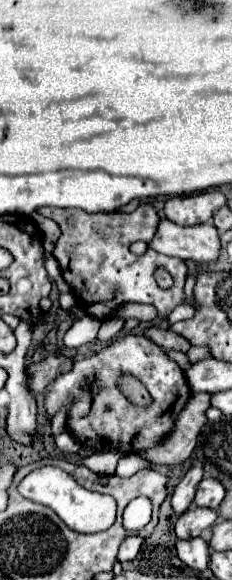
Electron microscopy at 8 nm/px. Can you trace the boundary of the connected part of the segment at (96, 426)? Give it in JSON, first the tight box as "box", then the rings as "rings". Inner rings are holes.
{"box":[46,334,190,452],"rings":[[[128,334],[112,342],[102,352],[84,360],[76,360],[70,372],[60,374],[50,386],[50,392],[46,396],[46,412],[48,416],[54,416],[56,410],[68,406],[66,428],[86,446],[92,446],[96,450],[138,452],[158,444],[162,436],[172,430],[174,418],[184,408],[188,398],[190,388],[186,386],[182,368],[176,362],[172,362],[162,352],[162,348],[156,346],[152,340],[148,340],[146,336]],[[122,374],[140,374],[140,382],[152,396],[152,402],[146,408],[134,406],[120,392],[118,380],[122,378]],[[70,396],[74,396],[74,400],[70,400]],[[118,406],[122,406],[122,410],[118,410]]]}

